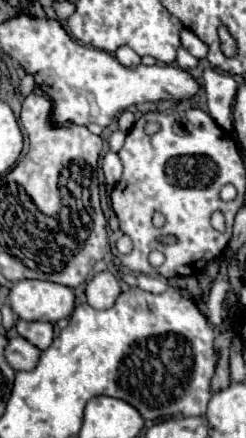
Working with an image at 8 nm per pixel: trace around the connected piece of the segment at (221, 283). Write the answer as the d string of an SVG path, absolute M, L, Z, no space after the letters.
M216 278L210 286L210 294L208 294L208 320L214 324L214 326L220 326L222 324L222 302L226 298L226 292L230 290L230 282L222 280L222 278Z

